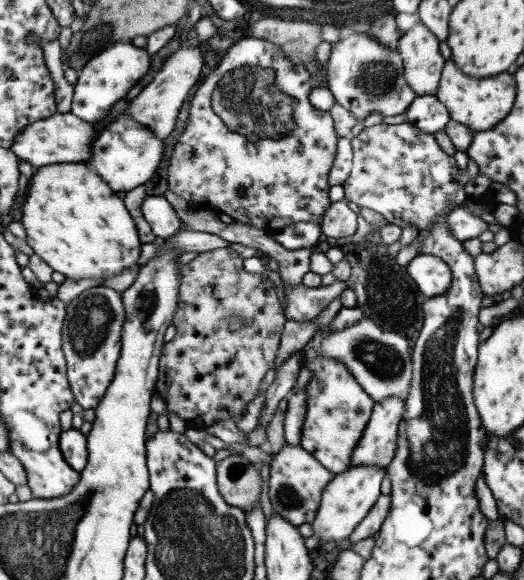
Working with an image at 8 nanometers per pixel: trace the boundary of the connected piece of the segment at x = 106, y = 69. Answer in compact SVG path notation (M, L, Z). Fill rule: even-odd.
M131 42L107 43L106 47L100 54L94 56L77 72L78 79L73 84L73 98L70 104L70 113L86 122L97 122L100 118L108 114L108 110L128 95L129 89L140 82L146 72L150 68L150 55L146 53L144 48L136 47Z

